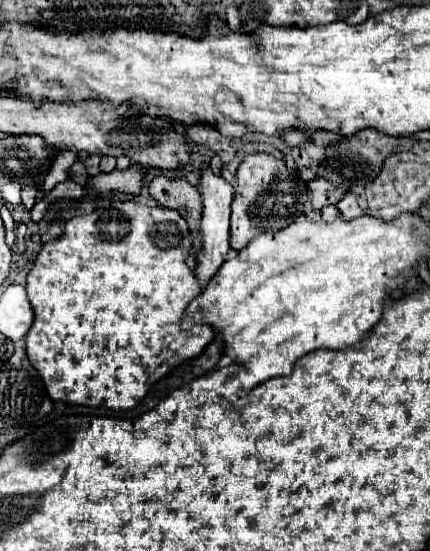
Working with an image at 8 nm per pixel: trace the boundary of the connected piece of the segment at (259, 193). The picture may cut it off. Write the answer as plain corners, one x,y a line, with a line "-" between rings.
270,154
246,156
236,176
238,176
238,184
234,188
232,222
230,222
232,224
230,242
236,252
242,250
258,234
278,232
288,224
296,222
304,214
306,204
310,202
308,184
300,182
294,170
288,170
282,160
276,160

